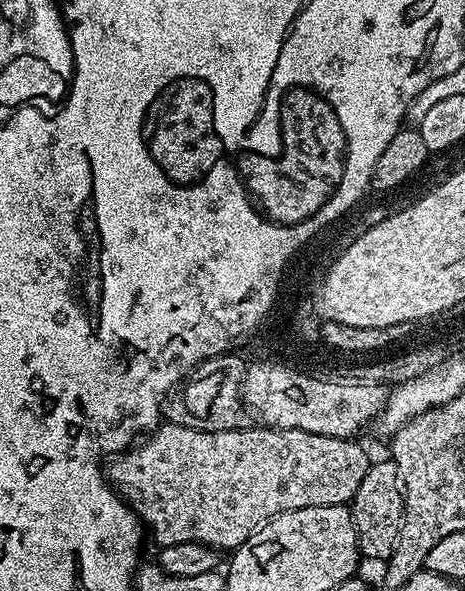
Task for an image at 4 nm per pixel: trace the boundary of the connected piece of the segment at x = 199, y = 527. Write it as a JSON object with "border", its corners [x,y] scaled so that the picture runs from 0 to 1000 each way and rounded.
{"border":[[[363,712],[329,724],[303,746],[290,748],[277,760],[260,765],[234,785],[232,809],[237,822],[271,846],[275,856],[288,863],[290,871],[305,880],[312,897],[331,904],[331,912],[340,917],[342,927],[361,922],[387,922],[396,917],[437,919],[458,926],[477,936],[501,934],[505,926],[514,926],[542,902],[551,902],[578,878],[591,878],[598,871],[609,871],[637,861],[662,861],[665,858],[733,858],[751,853],[761,843],[766,827],[774,827],[774,814],[783,814],[783,800],[791,800],[800,782],[798,772],[787,772],[783,758],[761,743],[733,743],[731,739],[697,739],[680,733],[660,729],[639,729],[637,726],[611,726],[600,729],[587,723],[570,719],[548,721],[548,729],[540,726],[514,726],[508,729],[424,729],[404,726],[396,719],[378,719]]]}

